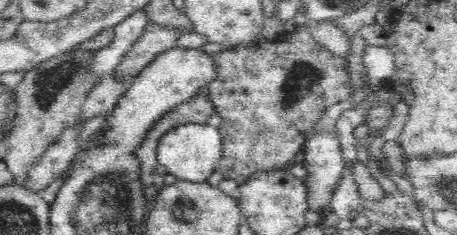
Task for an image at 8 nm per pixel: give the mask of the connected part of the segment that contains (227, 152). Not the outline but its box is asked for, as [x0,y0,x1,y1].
[206,27,349,180]

